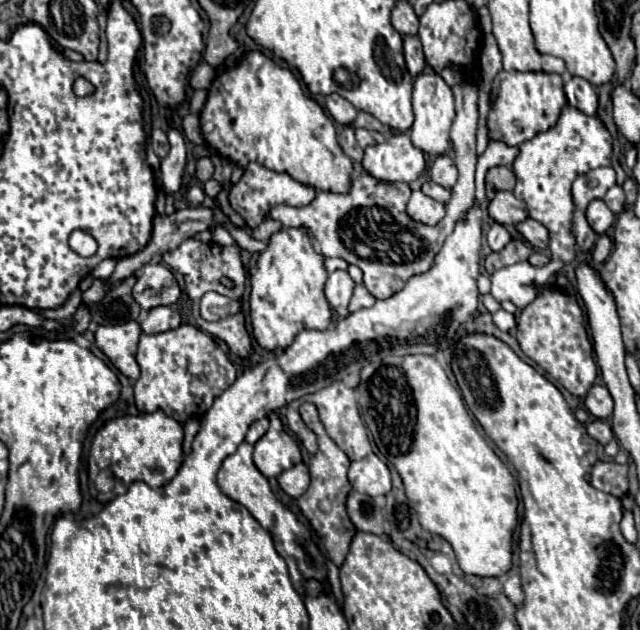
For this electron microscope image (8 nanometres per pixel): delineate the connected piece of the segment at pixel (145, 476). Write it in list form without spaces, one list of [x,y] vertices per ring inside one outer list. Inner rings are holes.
[[[163,411],[145,415],[125,415],[109,421],[93,439],[91,459],[99,469],[107,469],[115,475],[117,483],[129,487],[135,481],[143,481],[149,487],[161,487],[169,483],[183,461],[181,451],[183,429],[181,425],[167,417]]]

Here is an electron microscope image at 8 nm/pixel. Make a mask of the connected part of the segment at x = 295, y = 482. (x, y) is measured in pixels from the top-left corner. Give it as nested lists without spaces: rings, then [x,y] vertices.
[[[297,463],[293,469],[287,469],[285,473],[281,473],[279,475],[279,485],[291,497],[299,497],[301,493],[305,493],[305,489],[309,487],[309,469],[307,469],[307,465]]]

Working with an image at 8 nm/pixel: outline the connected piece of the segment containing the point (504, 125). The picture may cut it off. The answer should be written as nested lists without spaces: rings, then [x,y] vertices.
[[[501,71],[493,81],[493,93],[495,99],[491,101],[491,111],[487,117],[489,137],[501,139],[507,145],[521,145],[537,133],[553,127],[561,115],[561,109],[567,105],[563,79],[557,73]]]

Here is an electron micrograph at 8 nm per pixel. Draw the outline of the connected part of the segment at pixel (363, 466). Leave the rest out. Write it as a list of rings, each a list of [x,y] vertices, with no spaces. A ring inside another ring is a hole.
[[[367,455],[365,459],[351,463],[349,483],[355,491],[371,497],[387,495],[391,491],[391,473],[377,455]]]

